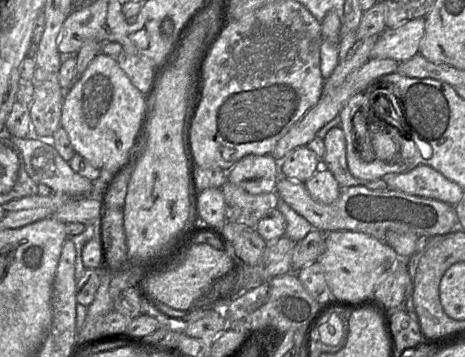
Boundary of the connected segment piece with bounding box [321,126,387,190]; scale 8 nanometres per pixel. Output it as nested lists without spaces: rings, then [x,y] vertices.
[[[339,126],[330,129],[323,141],[326,151],[321,166],[333,174],[341,189],[363,186],[370,190],[386,190],[387,183],[383,179],[362,180],[350,173],[346,159],[346,140]]]

